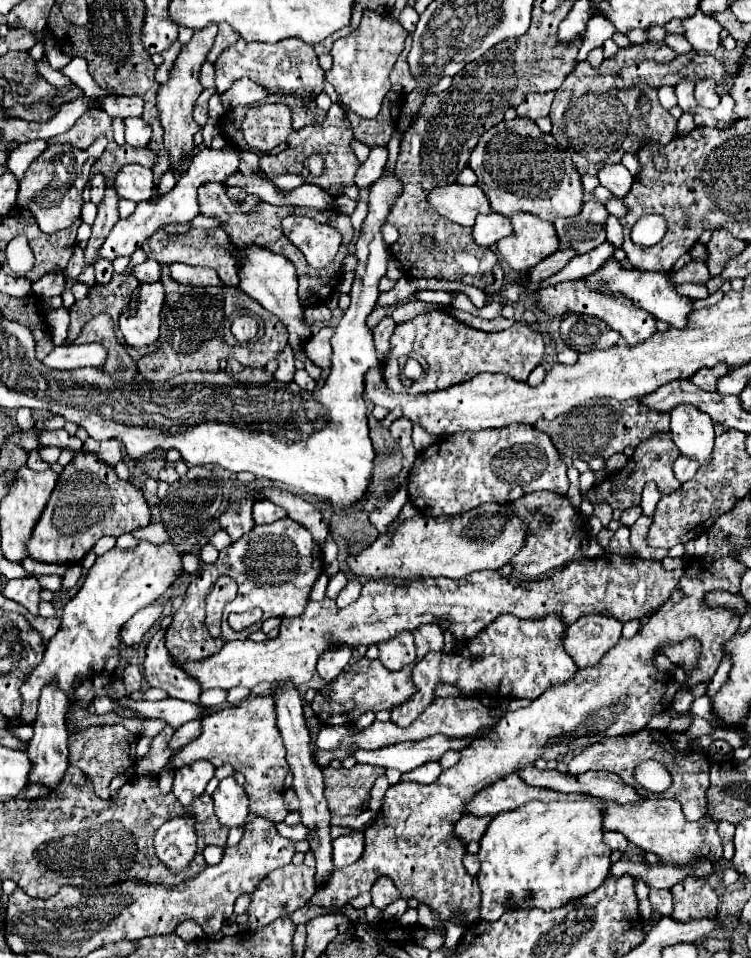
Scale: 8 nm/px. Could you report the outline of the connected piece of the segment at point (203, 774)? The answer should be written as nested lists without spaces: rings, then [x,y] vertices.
[[[197,761],[191,765],[179,767],[173,781],[173,793],[181,801],[183,807],[189,807],[195,797],[199,797],[209,779],[215,775],[215,767],[209,761]]]

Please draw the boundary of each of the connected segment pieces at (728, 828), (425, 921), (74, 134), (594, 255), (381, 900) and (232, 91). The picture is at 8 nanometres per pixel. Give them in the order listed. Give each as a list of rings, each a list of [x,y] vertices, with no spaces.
[[[719,823],[719,837],[721,837],[721,843],[723,843],[723,849],[725,849],[725,853],[723,853],[723,857],[727,859],[727,861],[731,861],[733,859],[733,853],[735,853],[735,847],[733,847],[733,833],[735,833],[735,825],[731,825],[731,823]]]
[[[419,905],[419,925],[425,925],[427,929],[441,929],[441,923],[433,921],[433,915],[429,913],[429,909],[425,905]]]
[[[89,109],[85,115],[81,115],[77,119],[77,123],[67,133],[63,133],[59,137],[53,137],[51,143],[71,143],[77,149],[87,149],[93,143],[93,137],[101,135],[101,125],[103,125],[103,131],[111,129],[109,127],[111,125],[111,117],[105,111],[97,109],[97,115],[91,115],[91,111],[95,111],[95,109]]]
[[[607,241],[603,245],[599,245],[597,249],[593,249],[591,253],[585,253],[585,255],[577,255],[575,259],[569,261],[569,265],[565,269],[561,269],[557,275],[553,275],[551,279],[546,279],[541,283],[541,287],[548,287],[549,285],[555,285],[564,281],[573,281],[573,279],[583,279],[591,273],[595,273],[597,269],[603,267],[605,261],[613,259],[613,245],[609,245]]]
[[[379,877],[379,881],[375,881],[373,889],[371,889],[371,899],[373,899],[373,905],[377,909],[385,909],[387,905],[391,905],[393,901],[397,901],[401,895],[399,891],[395,889],[395,885],[391,885],[391,879],[387,877]]]
[[[237,79],[231,83],[231,87],[219,95],[221,103],[227,111],[239,107],[239,105],[253,105],[267,97],[265,89],[259,89],[259,85],[251,83],[249,79]]]

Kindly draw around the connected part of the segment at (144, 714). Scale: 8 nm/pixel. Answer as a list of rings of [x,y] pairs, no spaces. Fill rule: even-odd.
[[[119,697],[117,703],[129,711],[135,711],[141,719],[159,717],[173,729],[179,729],[179,725],[183,725],[191,719],[203,717],[201,705],[191,705],[187,701],[175,701],[173,697],[169,697],[165,701],[133,701],[131,697]]]

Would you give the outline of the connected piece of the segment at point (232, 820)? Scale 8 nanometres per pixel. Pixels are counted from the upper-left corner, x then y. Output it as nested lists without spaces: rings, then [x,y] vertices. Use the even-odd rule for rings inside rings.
[[[233,777],[221,779],[215,793],[215,815],[219,817],[219,823],[227,827],[237,827],[243,825],[247,815],[249,815],[249,803],[247,803],[247,793]]]

